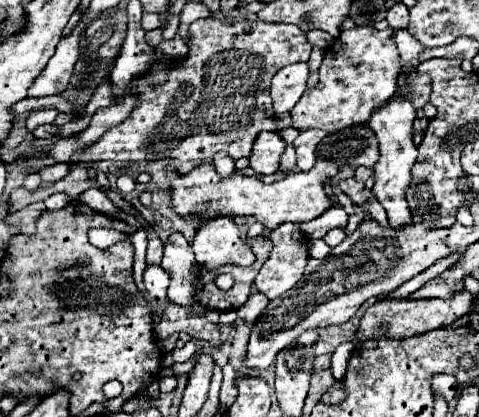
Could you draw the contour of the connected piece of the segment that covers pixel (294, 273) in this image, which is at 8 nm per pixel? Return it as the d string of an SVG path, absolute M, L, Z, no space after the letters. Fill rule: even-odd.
M282 223L282 225L274 227L270 231L270 241L274 245L272 245L268 261L264 263L264 267L258 271L258 275L254 279L254 289L264 293L270 301L274 301L300 281L304 267L308 263L308 241L296 223Z

